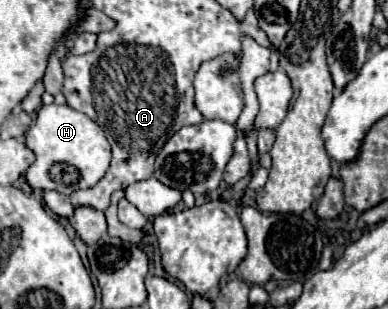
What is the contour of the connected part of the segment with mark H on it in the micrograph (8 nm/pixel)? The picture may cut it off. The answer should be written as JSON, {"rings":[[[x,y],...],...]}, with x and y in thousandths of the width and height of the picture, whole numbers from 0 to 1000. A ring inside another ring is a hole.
{"rings":[[[144,333],[98,353],[82,411],[67,424],[67,469],[93,495],[93,521],[62,560],[77,605],[108,618],[139,612],[165,631],[247,599],[278,553],[289,515],[284,463],[263,411],[222,366]]]}

